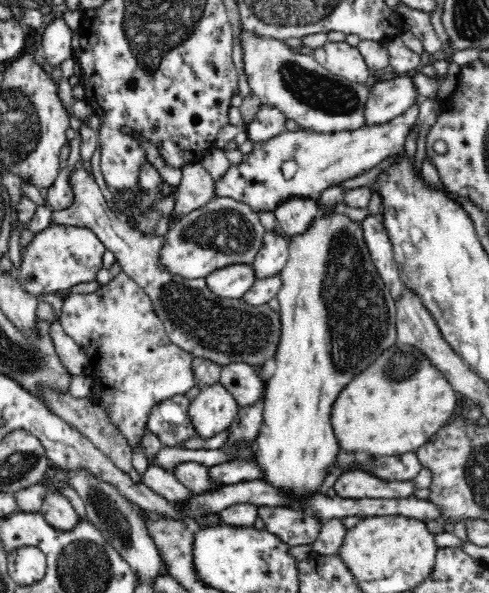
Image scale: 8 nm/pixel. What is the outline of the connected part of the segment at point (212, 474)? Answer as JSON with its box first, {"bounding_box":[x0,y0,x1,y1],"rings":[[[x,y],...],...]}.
{"bounding_box":[208,459,262,487],"rings":[[[256,459],[249,461],[226,461],[222,464],[208,466],[208,477],[212,487],[236,484],[242,481],[262,479],[262,470]]]}

